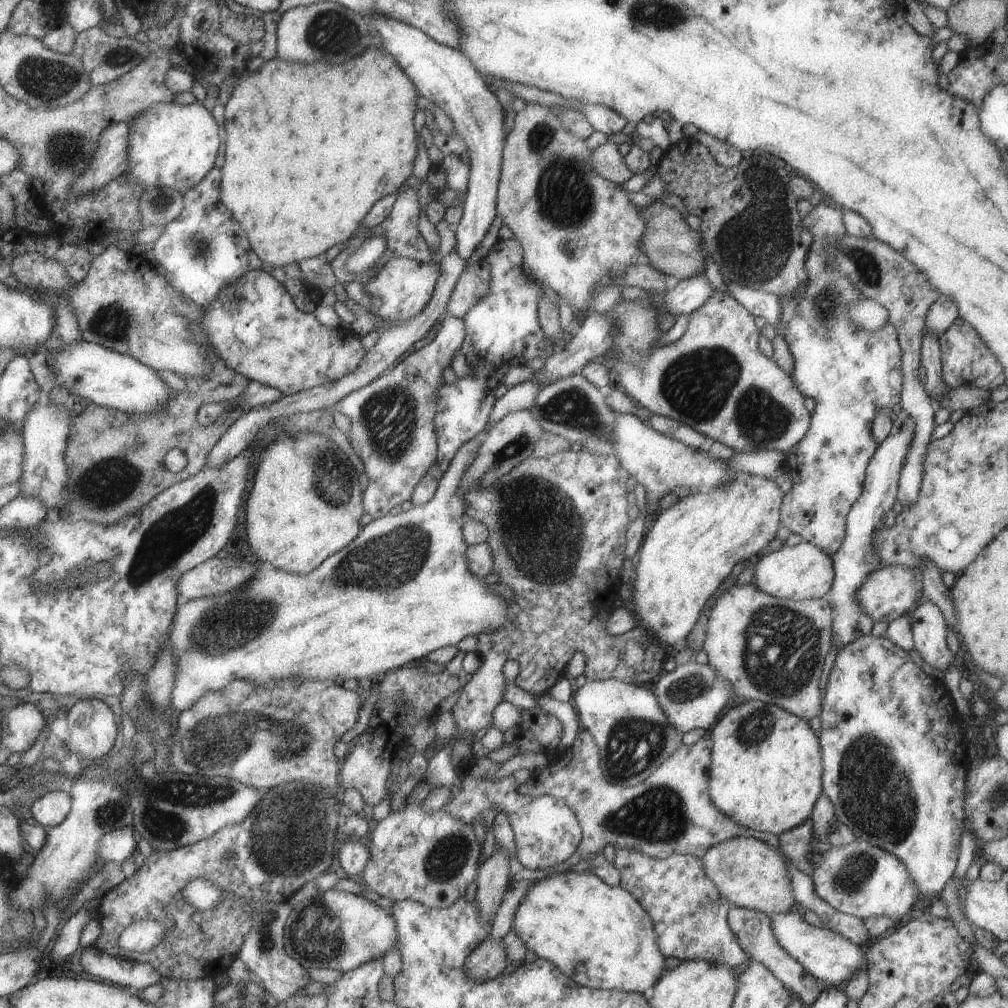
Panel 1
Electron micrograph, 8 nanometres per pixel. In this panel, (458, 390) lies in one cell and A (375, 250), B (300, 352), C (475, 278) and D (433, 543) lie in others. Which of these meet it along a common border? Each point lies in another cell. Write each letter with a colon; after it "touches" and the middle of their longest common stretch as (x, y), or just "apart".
A: apart
B: apart
C: touches (486, 292)
D: touches (456, 453)

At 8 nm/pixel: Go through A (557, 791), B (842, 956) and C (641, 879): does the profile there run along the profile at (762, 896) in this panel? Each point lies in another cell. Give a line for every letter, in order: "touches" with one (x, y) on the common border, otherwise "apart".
A: touches (744, 837)
B: touches (777, 912)
C: touches (712, 883)

